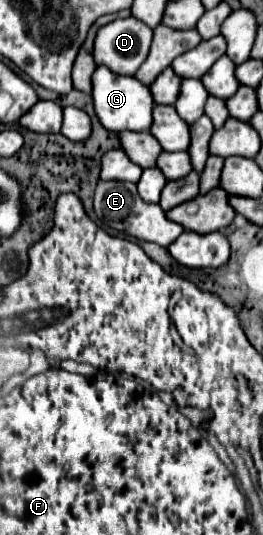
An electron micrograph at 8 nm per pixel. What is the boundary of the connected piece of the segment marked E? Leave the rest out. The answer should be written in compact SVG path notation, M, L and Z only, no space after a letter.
M99 181L95 189L95 213L105 225L135 239L153 241L161 247L169 247L173 239L177 239L185 231L179 223L169 221L165 217L165 211L157 203L145 203L137 193L137 185L127 181Z

